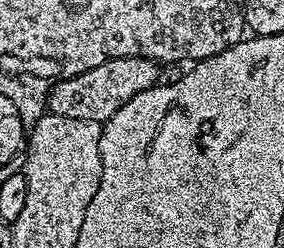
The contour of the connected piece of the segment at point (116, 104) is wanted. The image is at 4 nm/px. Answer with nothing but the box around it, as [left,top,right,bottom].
[48,56,159,124]

